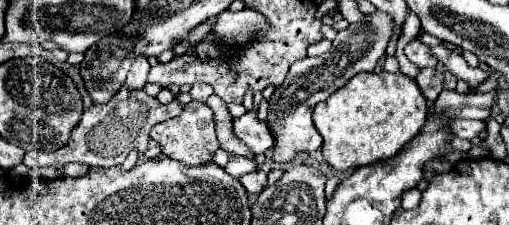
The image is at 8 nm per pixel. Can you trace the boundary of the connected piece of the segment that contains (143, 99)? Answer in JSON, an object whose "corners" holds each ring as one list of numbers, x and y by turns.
{"corners":[[125,84,119,88,119,92,107,102,107,104,93,104,83,112,81,122,73,130,73,138,69,144,61,150,55,150,51,154,47,152,27,152,25,164,31,170,37,170,41,166,55,166,61,168,69,162,79,162,87,166,101,166,111,168,125,162,127,154,131,150,137,150,143,154,149,144,149,130,163,120,175,118,183,112,183,106,177,100,171,100,169,104,161,104,157,98,149,96,145,90,129,90]]}

